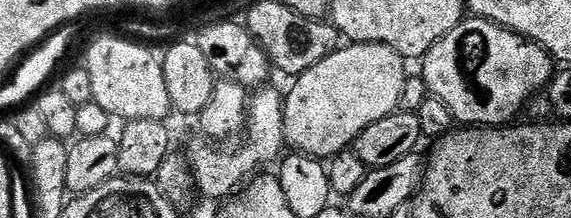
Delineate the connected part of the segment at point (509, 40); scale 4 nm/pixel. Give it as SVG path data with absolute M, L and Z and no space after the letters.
M465 18L446 38L442 38L422 58L422 75L429 93L437 96L450 110L453 121L460 126L504 126L524 108L531 96L545 91L554 75L552 56L540 44L498 26L489 20Z

